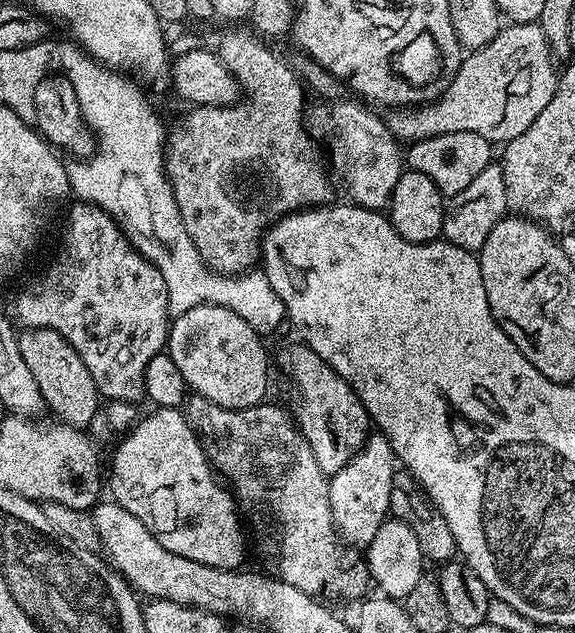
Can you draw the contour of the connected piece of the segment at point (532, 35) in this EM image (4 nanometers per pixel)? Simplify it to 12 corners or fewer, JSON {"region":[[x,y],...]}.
{"region":[[538,22],[472,50],[434,100],[395,108],[403,144],[512,142],[553,100]]}

